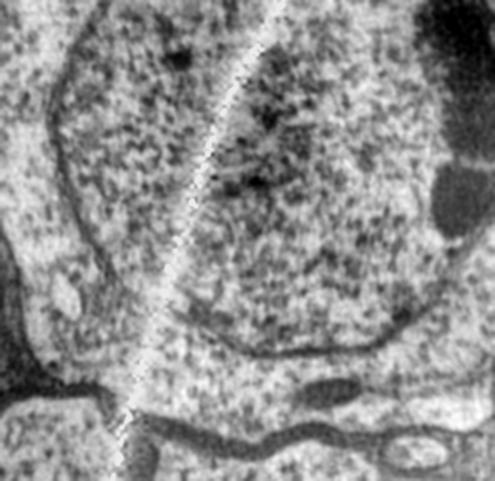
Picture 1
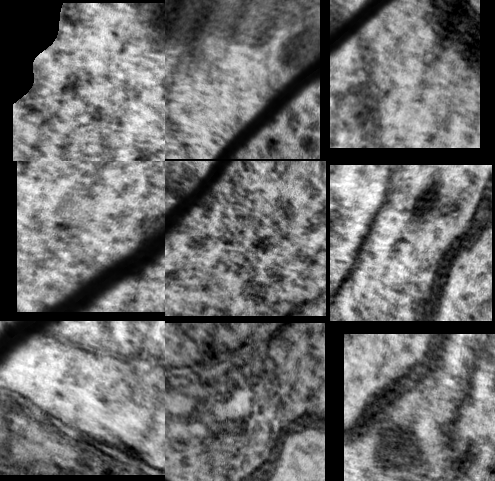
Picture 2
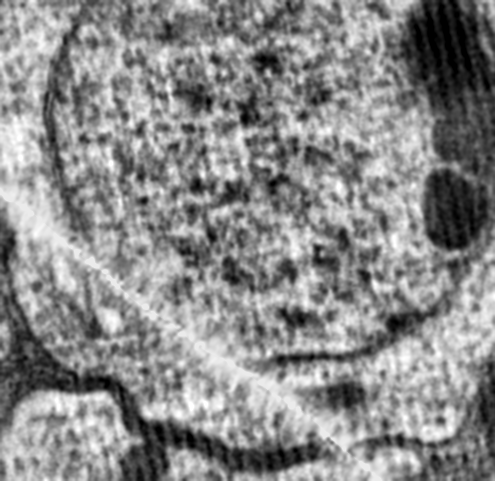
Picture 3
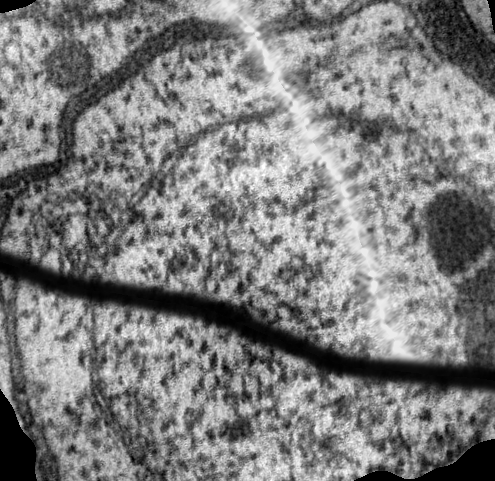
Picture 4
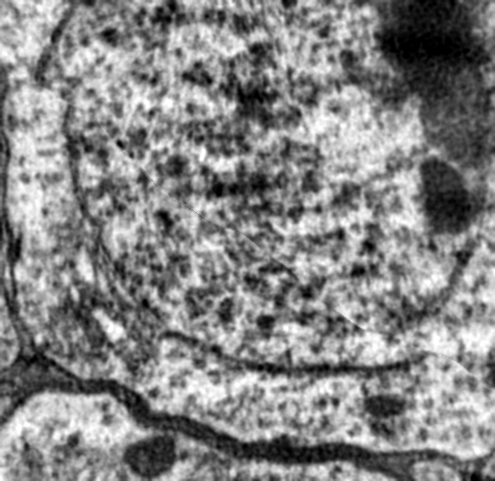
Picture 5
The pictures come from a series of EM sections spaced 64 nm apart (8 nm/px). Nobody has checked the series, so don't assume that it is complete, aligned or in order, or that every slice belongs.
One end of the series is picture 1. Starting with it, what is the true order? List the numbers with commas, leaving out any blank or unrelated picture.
1, 4, 3, 2, 5

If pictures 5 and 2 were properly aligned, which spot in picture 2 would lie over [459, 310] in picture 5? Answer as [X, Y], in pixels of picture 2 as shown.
[382, 38]

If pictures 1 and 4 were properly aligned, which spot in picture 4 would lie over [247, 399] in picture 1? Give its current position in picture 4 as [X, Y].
[187, 84]

